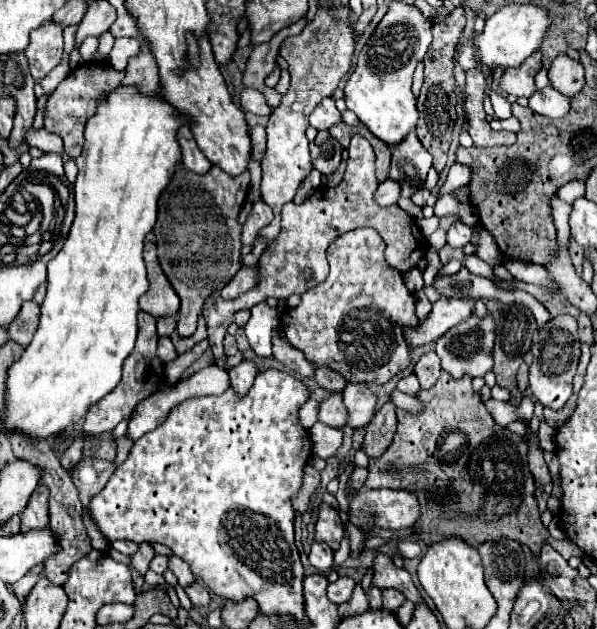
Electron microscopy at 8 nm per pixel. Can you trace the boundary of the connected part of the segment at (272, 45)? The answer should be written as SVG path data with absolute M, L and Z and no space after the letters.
M300 20L298 24L292 24L292 26L284 28L284 30L280 30L270 42L256 46L256 48L252 50L248 62L246 62L246 70L244 70L244 78L242 78L244 86L262 92L270 108L276 108L276 106L280 104L280 98L282 98L282 96L280 96L276 90L272 90L274 88L266 88L264 78L266 78L266 76L274 70L274 66L276 66L276 56L278 56L278 48L280 48L282 40L288 38L288 36L298 34L304 26L306 26L306 20Z

